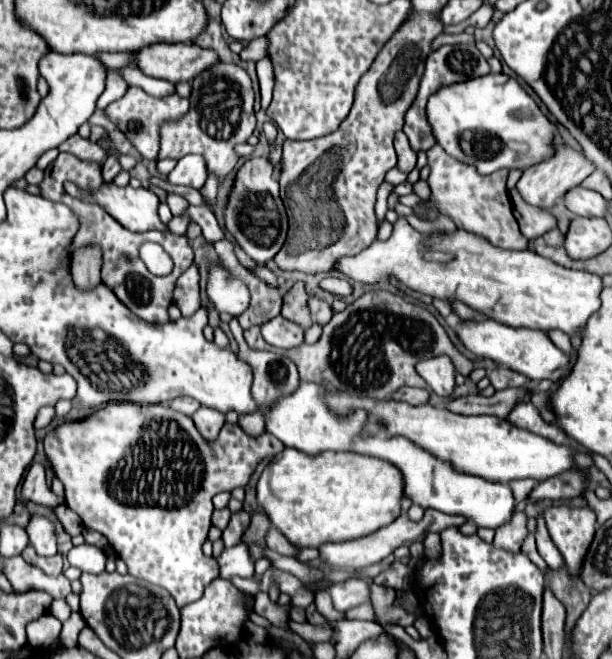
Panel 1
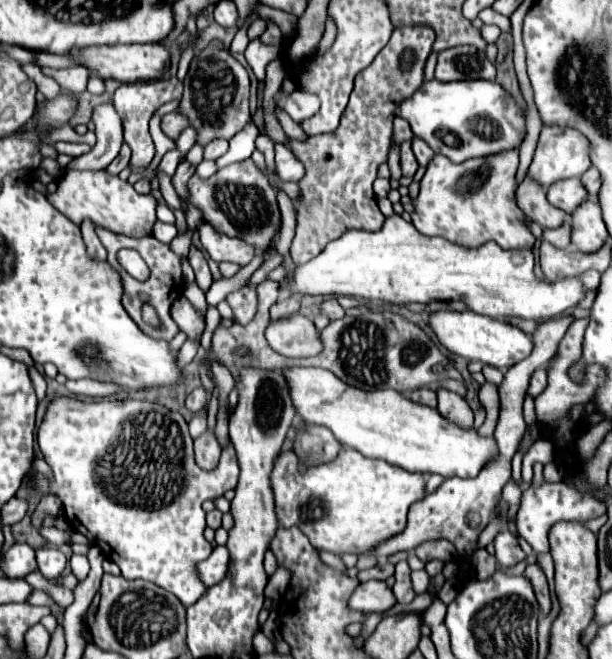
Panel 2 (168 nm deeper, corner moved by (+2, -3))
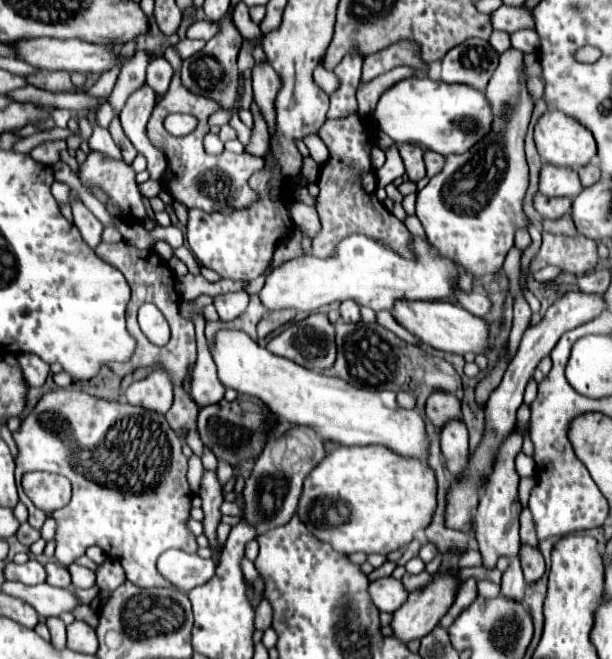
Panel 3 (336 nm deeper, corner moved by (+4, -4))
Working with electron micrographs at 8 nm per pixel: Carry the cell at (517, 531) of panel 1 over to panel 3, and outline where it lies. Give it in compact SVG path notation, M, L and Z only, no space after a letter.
M512 558L508 570L502 576L502 596L508 600L522 602L524 588L526 588L526 582L524 582L524 576L520 570L520 562L518 562L518 558Z

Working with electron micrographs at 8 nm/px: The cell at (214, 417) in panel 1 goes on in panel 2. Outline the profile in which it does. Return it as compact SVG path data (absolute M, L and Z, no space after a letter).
M206 429L198 439L194 439L194 451L196 461L202 469L214 469L214 465L218 465L222 449L212 429Z

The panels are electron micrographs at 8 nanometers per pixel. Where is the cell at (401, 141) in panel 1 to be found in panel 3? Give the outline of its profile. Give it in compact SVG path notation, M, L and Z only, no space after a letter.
M400 144L398 146L400 150L400 156L404 160L404 166L406 166L406 174L410 176L412 182L418 182L426 176L426 168L424 168L424 152L412 144Z

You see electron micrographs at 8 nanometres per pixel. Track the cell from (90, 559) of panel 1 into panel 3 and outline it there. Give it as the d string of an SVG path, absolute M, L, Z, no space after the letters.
M70 564L68 570L72 574L72 586L74 588L92 588L96 584L94 570L88 570L88 568L78 566L78 564Z

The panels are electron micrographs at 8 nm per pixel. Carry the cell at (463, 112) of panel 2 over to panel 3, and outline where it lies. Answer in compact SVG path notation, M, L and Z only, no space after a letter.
M406 78L390 86L374 110L376 128L386 132L396 144L414 144L422 150L434 150L442 156L462 154L472 148L492 124L492 114L482 92L464 84L446 84L442 80Z

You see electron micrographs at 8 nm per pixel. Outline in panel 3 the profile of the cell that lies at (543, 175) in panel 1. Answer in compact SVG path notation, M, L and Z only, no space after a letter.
M546 110L536 128L534 128L534 140L536 140L536 148L542 156L544 162L554 164L554 166L570 166L570 168L580 168L586 166L594 156L596 156L596 140L592 136L592 132L582 126L580 122L576 122L576 118L564 114L564 112L554 112L554 110Z

